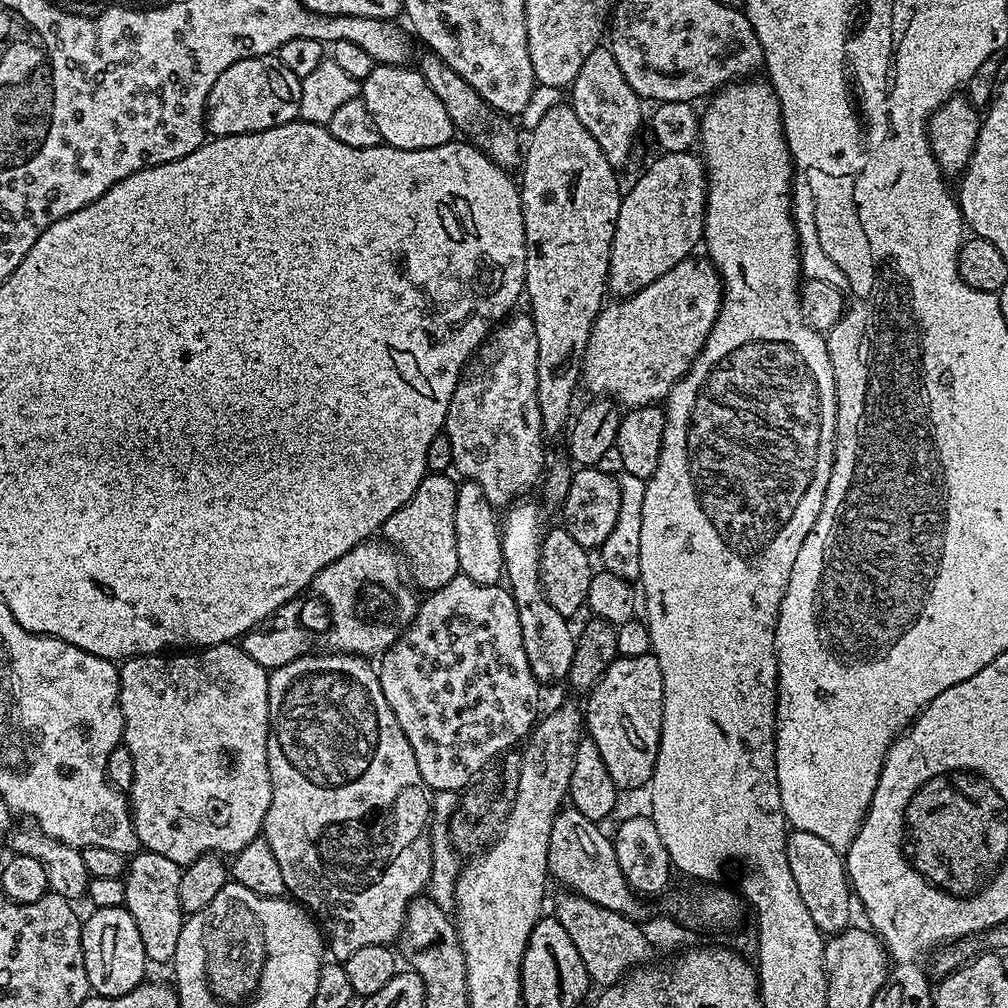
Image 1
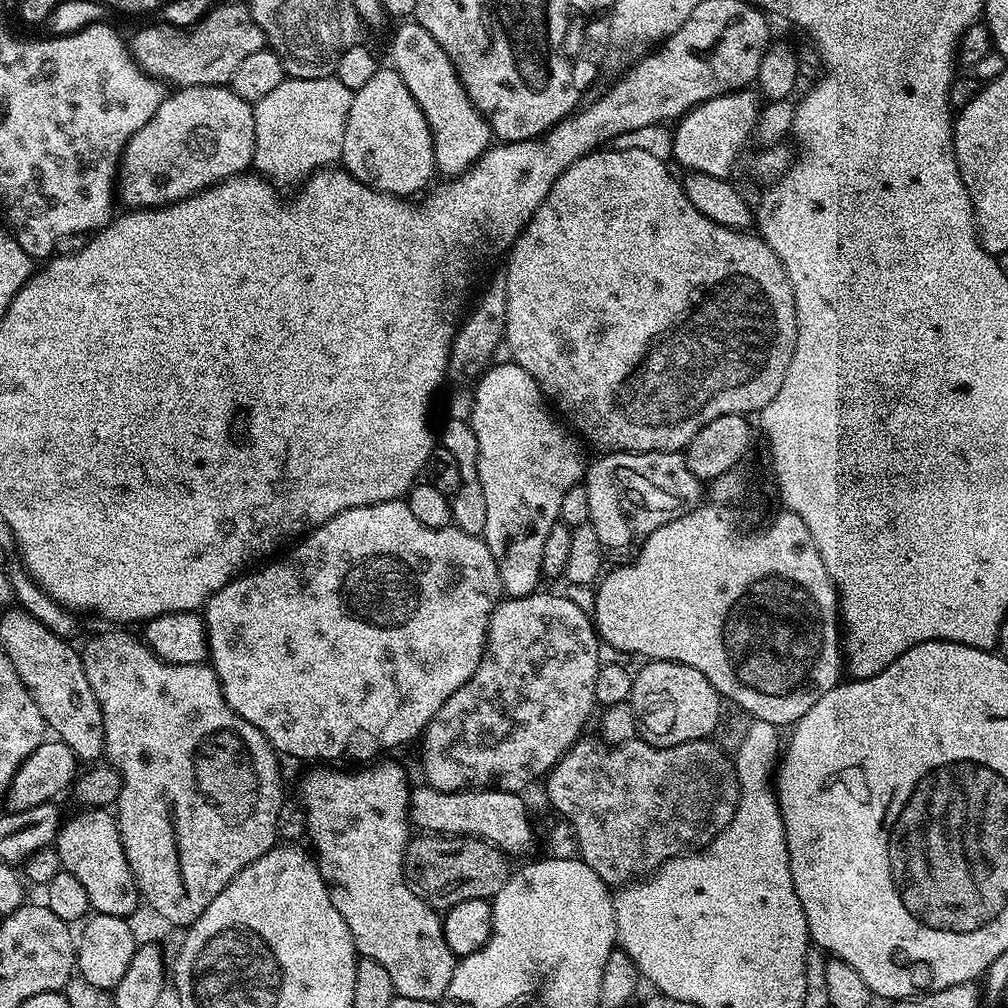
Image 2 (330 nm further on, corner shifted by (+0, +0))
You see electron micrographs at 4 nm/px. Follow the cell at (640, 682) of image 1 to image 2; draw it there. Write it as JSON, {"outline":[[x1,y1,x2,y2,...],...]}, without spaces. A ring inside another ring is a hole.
{"outline":[[649,660,643,665,645,668,638,671,632,678,632,694,630,703,636,719,636,730,639,739,653,744,656,748,678,746,682,742,691,740,706,740,713,735,712,731,720,724,720,704,722,698,716,688,710,686,706,674,694,666,686,666,669,660]]}

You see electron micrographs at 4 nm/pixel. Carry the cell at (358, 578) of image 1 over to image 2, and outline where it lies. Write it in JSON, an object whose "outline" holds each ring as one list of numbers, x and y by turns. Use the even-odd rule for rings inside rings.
{"outline":[[403,499,342,510,342,514,334,514,334,518,330,518,326,523,321,524,319,528,311,529,297,544,300,545,293,552,285,551,283,555,276,558,281,558,281,560,273,559,268,562,273,562,273,564,265,563,260,566,265,566,265,568,257,567,247,574,237,576,229,584,222,586,222,590,215,592,207,604,204,605,202,615,204,617,204,629,208,631,208,660,210,661,210,666,216,671,222,694,226,698,230,710,234,710,239,716,246,718,246,722,250,722,250,726,258,726,258,730,262,730,262,734,266,734,266,738,272,743,273,748,281,757,293,756,296,760,316,760,312,762,340,762,336,760,364,760,360,762,368,762,376,758,371,758,371,756,376,756,379,752,386,751,387,748,396,748,399,744,408,744,415,736,417,739,423,733,424,727,434,718,434,714,438,714,438,710,442,710,442,702,446,702,446,698,450,698,450,694,454,694,454,690,458,690,458,686,462,686,471,678,474,670,478,670,478,662,484,653,484,644,488,641,488,619,491,618,492,611,495,610,496,605,502,599,498,566,494,562,494,554,490,554,490,550,483,538,466,534,454,526,446,528,422,526,422,522,418,522,418,518,414,518,414,514,410,514,410,506]]}

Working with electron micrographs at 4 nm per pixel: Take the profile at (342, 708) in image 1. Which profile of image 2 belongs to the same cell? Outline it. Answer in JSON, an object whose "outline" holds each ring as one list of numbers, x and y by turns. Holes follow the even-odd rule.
{"outline":[[375,764,361,767,361,772,339,772,336,766,313,767,316,769,306,773,300,784,298,800,308,813,307,835,310,840,312,836,316,847,314,859,322,878,331,886,328,893,350,930,357,953,390,970,390,982,394,982,397,996,436,1002,450,986,458,960,446,946,441,913,431,908,404,879,404,851,410,839,408,776,400,764]]}

